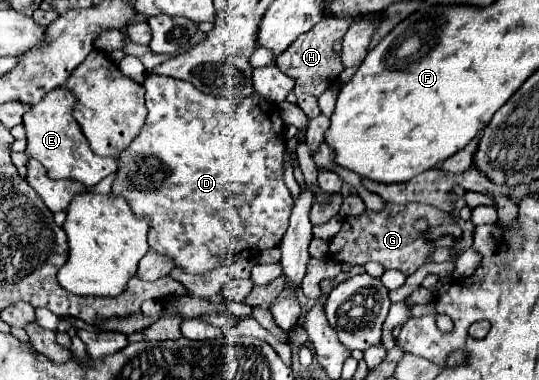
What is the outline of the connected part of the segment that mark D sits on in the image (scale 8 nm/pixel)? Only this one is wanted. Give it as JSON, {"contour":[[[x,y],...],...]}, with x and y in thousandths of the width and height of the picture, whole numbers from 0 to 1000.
{"contour":[[[273,200],[265,216],[269,279],[276,289],[258,358],[221,405],[210,516],[232,521],[254,574],[276,574],[276,647],[299,674],[314,674],[347,721],[384,721],[406,700],[425,700],[443,679],[477,679],[492,653],[521,637],[544,521],[525,479],[525,316],[518,279],[481,247],[458,258],[417,258],[369,242],[358,221]]]}

